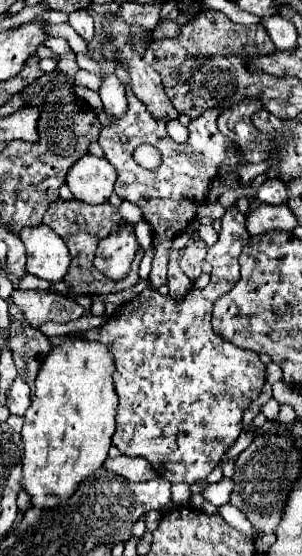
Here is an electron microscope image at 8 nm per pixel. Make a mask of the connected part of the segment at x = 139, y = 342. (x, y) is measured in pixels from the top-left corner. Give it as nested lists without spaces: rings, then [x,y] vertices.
[[[232,204],[222,216],[218,242],[208,248],[206,260],[212,262],[212,276],[206,288],[190,290],[180,302],[174,302],[174,298],[170,296],[162,296],[154,288],[146,288],[136,298],[120,306],[126,310],[118,310],[118,314],[102,326],[82,332],[84,338],[106,344],[116,358],[114,386],[120,404],[112,444],[118,446],[120,452],[126,456],[146,458],[152,468],[168,482],[196,484],[216,468],[218,460],[242,432],[244,410],[250,406],[252,400],[258,398],[266,382],[266,366],[260,362],[260,356],[256,352],[238,348],[212,330],[214,302],[220,296],[228,294],[240,280],[238,256],[248,240],[250,234],[246,230],[246,214],[238,210],[238,204]]]

